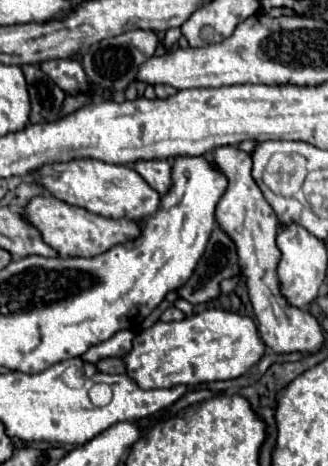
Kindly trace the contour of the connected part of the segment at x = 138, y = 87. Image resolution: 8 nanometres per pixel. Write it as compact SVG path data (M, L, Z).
M135 80L135 82L131 82L131 84L129 84L129 88L125 90L126 100L131 101L142 97L146 86L147 84L145 84L145 82L137 82L137 80Z

